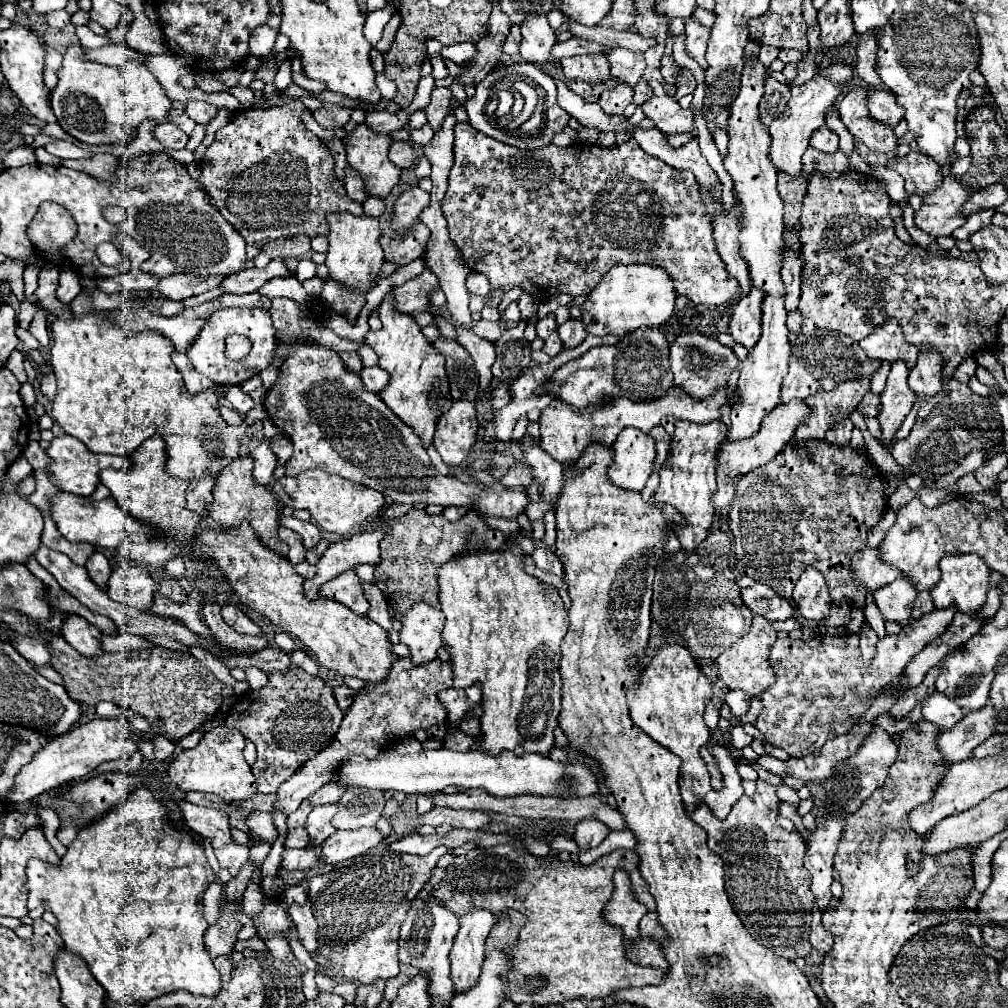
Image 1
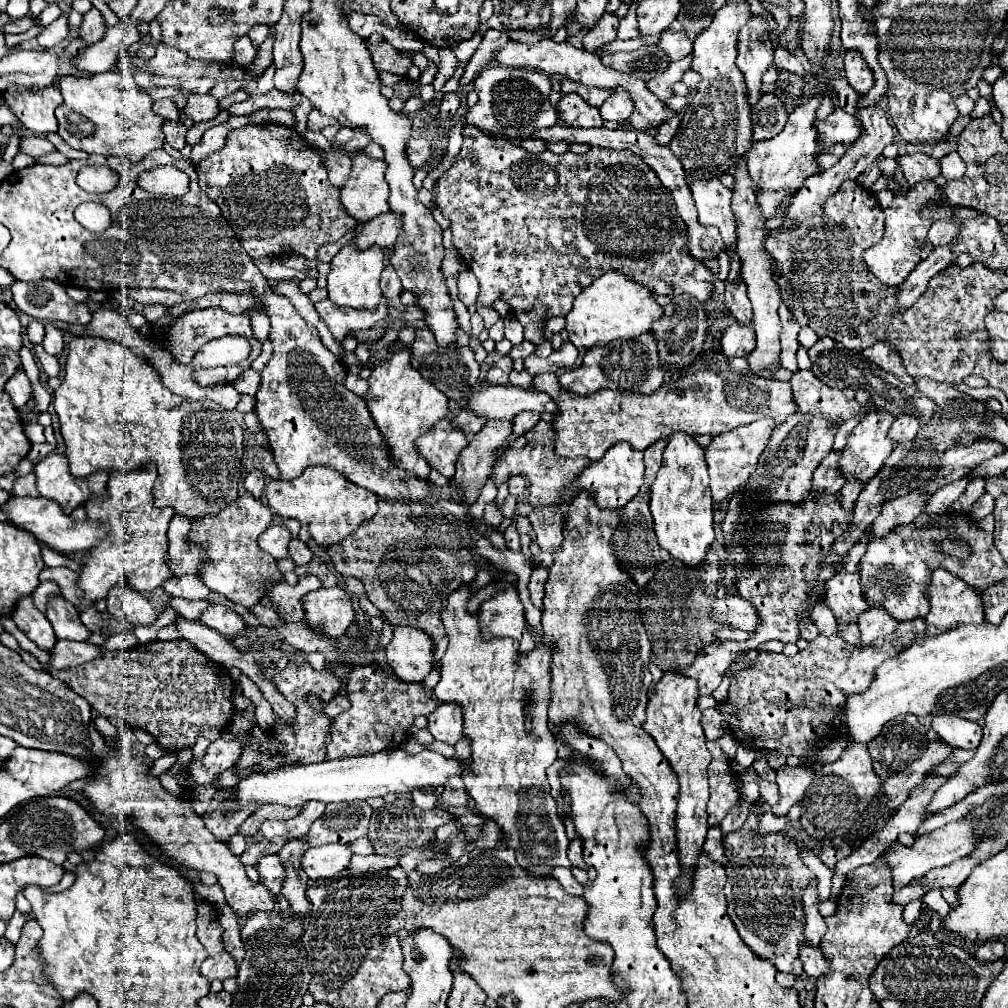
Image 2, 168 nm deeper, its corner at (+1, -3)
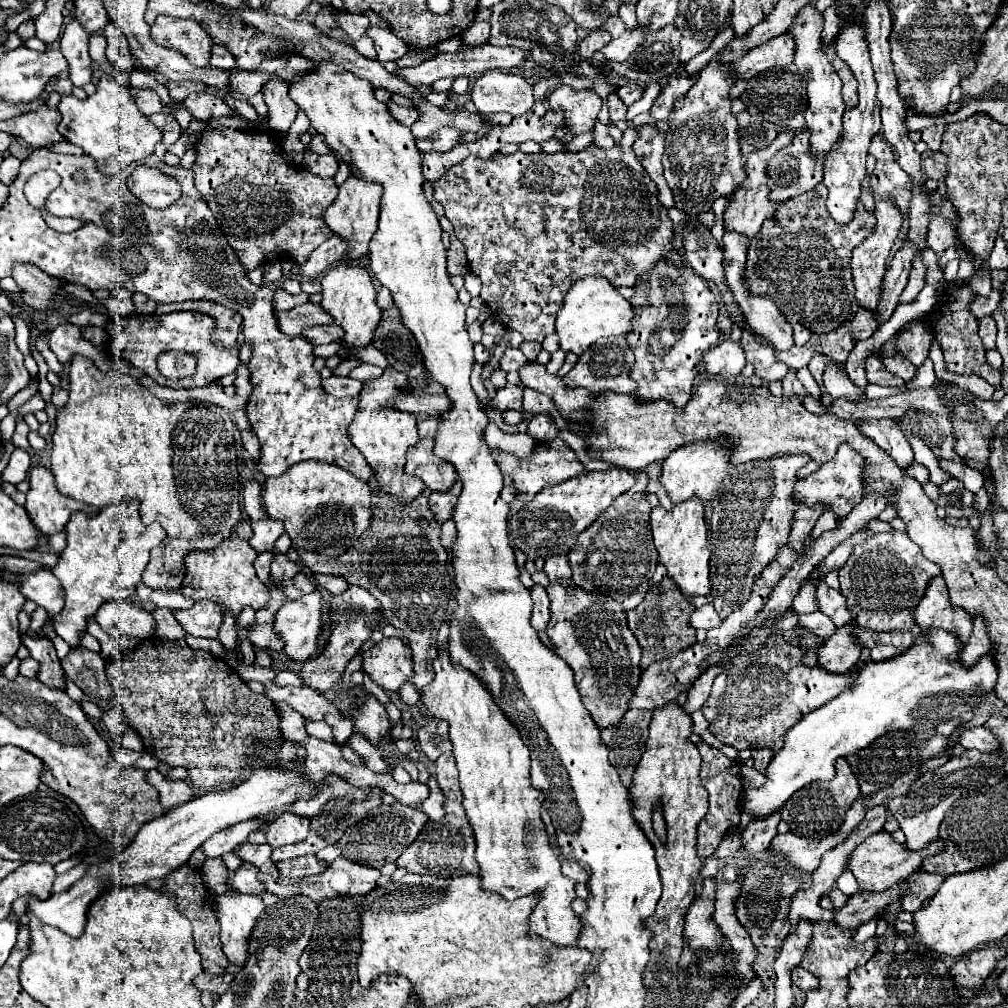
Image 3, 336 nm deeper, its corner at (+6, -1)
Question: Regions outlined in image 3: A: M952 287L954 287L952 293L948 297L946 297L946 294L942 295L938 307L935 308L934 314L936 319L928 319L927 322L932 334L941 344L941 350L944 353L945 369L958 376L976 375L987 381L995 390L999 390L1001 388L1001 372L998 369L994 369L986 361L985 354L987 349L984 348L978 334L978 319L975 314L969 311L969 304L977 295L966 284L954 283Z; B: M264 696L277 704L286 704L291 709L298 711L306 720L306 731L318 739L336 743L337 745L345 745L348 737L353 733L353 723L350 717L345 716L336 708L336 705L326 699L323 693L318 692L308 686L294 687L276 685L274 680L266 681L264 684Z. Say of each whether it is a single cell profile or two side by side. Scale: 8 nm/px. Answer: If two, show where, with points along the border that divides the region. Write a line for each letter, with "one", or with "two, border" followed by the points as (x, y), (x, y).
A: one
B: two, border (306, 723), (326, 723), (331, 729), (333, 741)

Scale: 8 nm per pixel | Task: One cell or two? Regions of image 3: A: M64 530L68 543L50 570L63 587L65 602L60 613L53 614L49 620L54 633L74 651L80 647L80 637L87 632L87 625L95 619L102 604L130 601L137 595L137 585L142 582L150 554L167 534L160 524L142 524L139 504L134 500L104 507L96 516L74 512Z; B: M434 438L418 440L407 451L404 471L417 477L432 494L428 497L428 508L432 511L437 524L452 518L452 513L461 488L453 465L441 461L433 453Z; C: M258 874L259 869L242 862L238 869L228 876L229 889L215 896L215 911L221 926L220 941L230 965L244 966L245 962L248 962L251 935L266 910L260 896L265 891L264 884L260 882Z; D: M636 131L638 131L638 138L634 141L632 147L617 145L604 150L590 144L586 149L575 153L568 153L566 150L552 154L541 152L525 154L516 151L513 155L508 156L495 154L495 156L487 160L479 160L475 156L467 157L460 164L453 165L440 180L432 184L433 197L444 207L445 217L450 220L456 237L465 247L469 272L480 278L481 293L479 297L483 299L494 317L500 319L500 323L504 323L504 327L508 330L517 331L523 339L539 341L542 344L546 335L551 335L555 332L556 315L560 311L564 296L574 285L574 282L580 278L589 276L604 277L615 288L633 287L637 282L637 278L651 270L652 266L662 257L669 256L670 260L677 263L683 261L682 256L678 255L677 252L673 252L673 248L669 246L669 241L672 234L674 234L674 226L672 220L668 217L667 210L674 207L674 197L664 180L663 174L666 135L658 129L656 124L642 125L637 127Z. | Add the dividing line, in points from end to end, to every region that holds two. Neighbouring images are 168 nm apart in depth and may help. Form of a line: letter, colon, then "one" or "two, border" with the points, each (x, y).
A: one
B: two, border (457, 481), (445, 492), (432, 492)
C: two, border (229, 889), (244, 892), (259, 896)
D: two, border (631, 147), (635, 158), (656, 189), (656, 199), (666, 210)

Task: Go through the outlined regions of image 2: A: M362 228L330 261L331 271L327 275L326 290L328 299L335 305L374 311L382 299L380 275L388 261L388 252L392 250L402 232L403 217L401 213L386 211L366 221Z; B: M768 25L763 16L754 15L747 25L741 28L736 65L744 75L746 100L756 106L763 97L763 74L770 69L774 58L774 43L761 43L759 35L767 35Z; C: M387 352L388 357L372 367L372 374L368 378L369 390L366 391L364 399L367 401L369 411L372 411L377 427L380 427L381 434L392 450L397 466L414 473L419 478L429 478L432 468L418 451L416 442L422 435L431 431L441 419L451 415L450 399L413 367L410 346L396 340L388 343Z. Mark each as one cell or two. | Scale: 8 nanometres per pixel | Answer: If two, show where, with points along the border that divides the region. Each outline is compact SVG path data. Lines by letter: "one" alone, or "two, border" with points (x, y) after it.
A: two, border (353, 239), (360, 248), (375, 244), (388, 251)
B: one
C: one

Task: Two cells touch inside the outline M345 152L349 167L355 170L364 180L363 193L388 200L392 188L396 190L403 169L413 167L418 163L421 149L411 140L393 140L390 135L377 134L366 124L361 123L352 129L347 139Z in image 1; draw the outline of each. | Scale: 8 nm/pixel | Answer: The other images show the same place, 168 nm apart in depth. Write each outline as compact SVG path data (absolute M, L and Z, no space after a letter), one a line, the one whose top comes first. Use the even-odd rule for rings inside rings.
M361 123L352 129L349 138L347 139L345 152L349 167L355 170L364 180L363 193L369 197L373 196L388 200L388 194L392 192L392 188L396 190L398 180L402 169L397 168L396 165L388 158L388 149L392 138L390 135L377 134L366 124Z
M393 140L390 141L388 149L388 158L400 169L408 169L418 163L421 149L413 144L411 140Z

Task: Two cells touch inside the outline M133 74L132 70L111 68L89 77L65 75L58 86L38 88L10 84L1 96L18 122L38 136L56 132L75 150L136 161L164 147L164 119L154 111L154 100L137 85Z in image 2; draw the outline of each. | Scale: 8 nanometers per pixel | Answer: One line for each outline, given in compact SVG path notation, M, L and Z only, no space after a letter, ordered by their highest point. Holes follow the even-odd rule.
M111 68L104 73L91 74L81 77L80 74L65 75L59 82L63 96L62 103L56 107L55 118L58 121L58 131L61 138L75 150L89 154L116 155L128 160L140 160L153 150L162 149L164 146L164 133L162 126L164 119L154 111L154 100L149 93L139 87L133 79L134 72L118 71Z
M10 84L1 96L27 130L38 136L58 131L54 113L63 100L59 86L51 84L38 88Z

